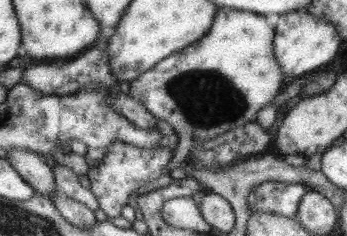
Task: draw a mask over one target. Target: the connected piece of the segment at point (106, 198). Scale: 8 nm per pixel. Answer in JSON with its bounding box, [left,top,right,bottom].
[87,140,173,220]

